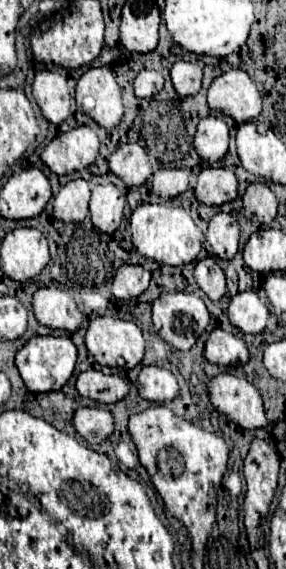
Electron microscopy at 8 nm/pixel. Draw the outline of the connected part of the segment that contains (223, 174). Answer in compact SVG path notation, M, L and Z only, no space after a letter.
M204 168L198 174L198 184L194 196L198 202L208 206L220 206L232 202L238 196L238 182L232 170L228 168Z

